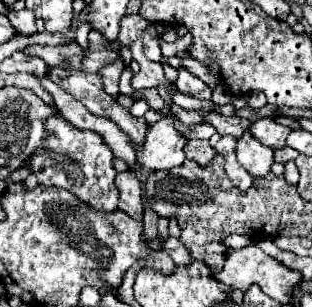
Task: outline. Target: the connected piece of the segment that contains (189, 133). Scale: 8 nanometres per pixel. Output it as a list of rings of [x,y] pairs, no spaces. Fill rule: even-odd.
[[[175,119],[175,123],[177,123],[177,129],[187,137],[187,139],[209,139],[213,133],[215,133],[215,127],[213,125],[209,125],[209,123],[203,123],[203,125],[193,125],[193,127],[185,127],[183,123],[179,123],[177,119]]]

